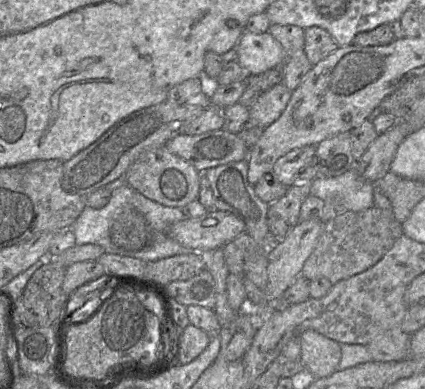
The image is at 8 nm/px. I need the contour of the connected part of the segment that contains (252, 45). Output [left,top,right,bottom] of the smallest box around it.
[236,31,287,75]

